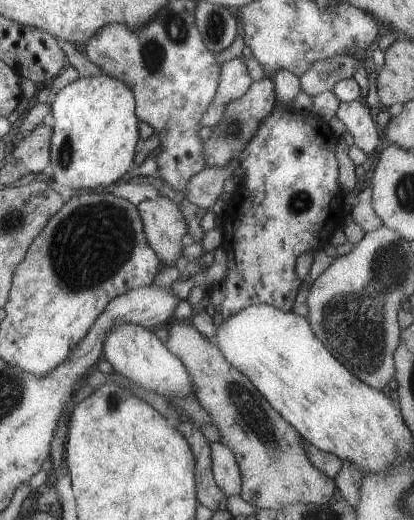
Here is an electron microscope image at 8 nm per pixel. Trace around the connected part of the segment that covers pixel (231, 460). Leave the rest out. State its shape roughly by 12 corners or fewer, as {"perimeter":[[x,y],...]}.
{"perimeter":[[210,442],[215,481],[227,497],[240,495],[242,475],[234,453]]}

